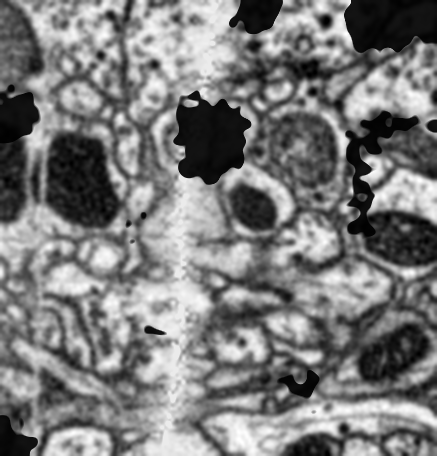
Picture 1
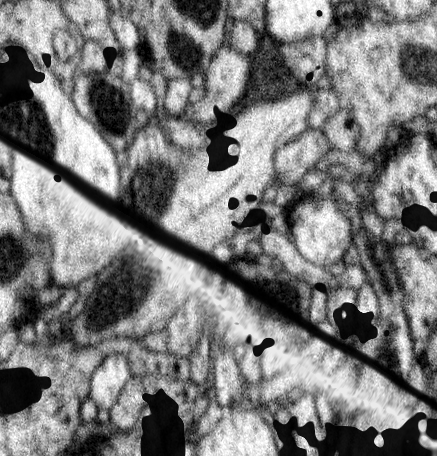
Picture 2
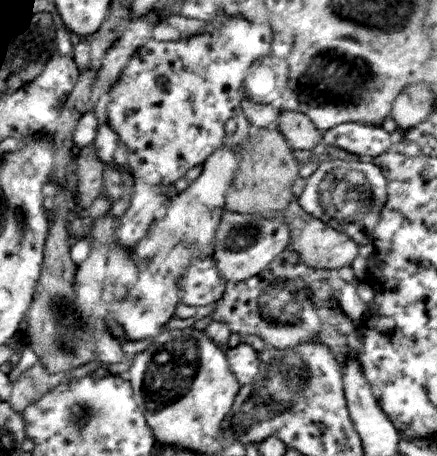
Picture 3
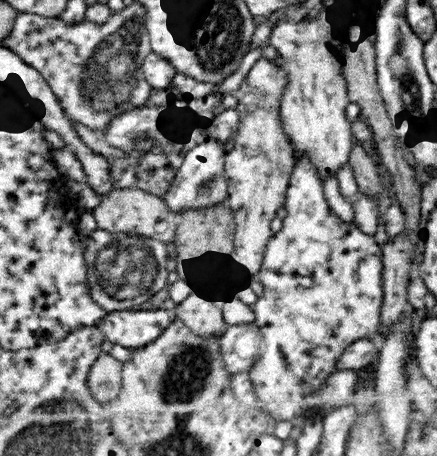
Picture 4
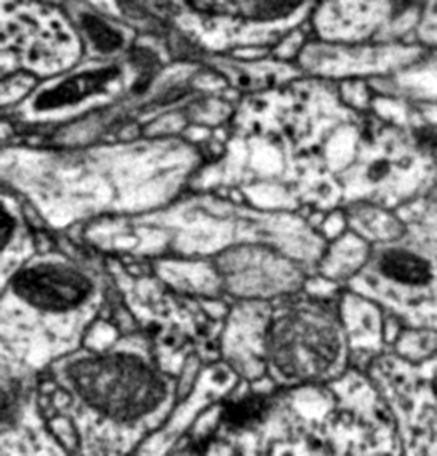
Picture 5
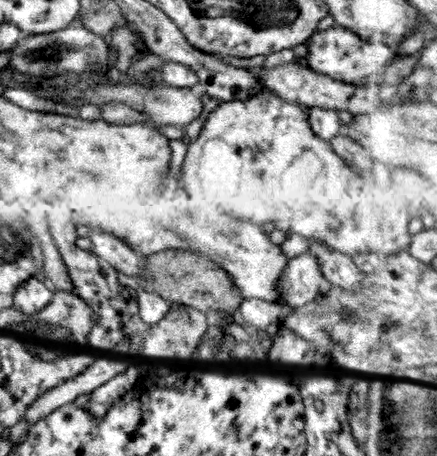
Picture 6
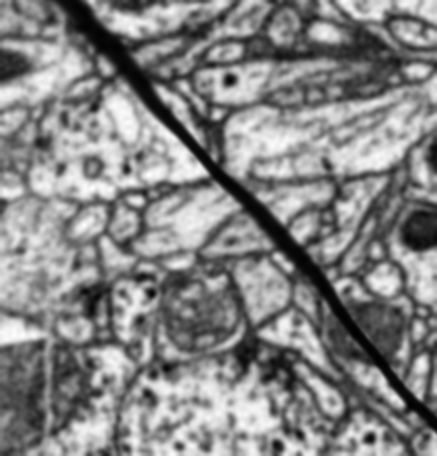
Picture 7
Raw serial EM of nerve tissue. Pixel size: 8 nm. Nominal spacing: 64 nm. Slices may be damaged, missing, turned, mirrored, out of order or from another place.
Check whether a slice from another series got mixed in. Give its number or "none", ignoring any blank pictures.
2

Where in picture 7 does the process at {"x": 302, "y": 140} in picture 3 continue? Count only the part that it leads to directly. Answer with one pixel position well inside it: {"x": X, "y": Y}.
{"x": 124, "y": 224}

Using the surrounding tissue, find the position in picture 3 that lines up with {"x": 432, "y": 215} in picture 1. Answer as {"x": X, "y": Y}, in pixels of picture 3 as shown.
{"x": 185, "y": 402}

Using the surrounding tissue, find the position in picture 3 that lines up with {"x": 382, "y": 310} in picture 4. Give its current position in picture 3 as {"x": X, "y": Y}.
{"x": 126, "y": 58}

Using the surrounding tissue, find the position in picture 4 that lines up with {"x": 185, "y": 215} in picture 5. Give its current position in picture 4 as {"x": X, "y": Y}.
{"x": 268, "y": 167}

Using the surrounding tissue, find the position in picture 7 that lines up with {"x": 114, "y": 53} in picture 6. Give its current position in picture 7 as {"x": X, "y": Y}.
{"x": 291, "y": 35}

